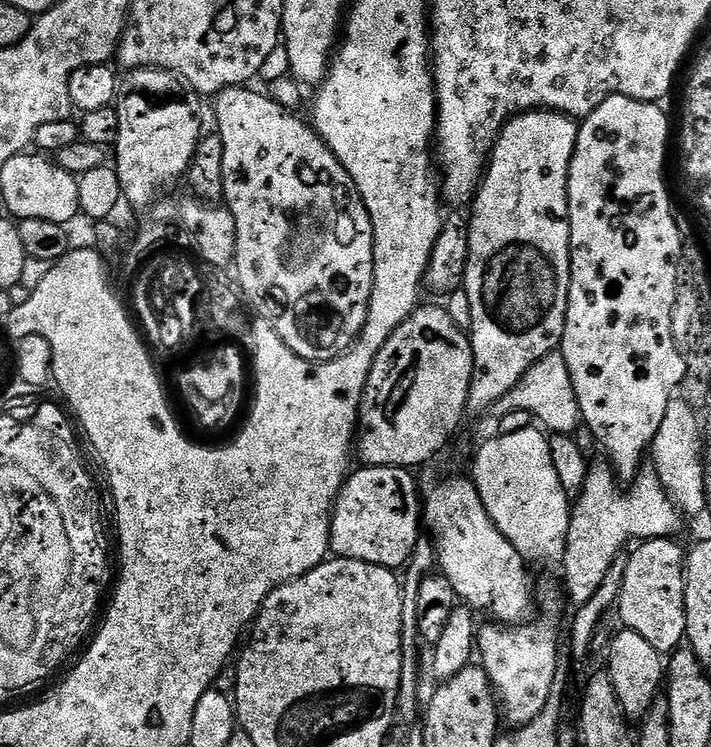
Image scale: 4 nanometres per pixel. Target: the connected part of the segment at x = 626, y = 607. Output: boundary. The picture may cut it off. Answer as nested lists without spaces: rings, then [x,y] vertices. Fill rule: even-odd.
[[[672,538],[663,540],[646,540],[637,543],[631,549],[626,566],[625,578],[622,581],[620,596],[615,602],[615,611],[620,611],[621,625],[624,628],[634,630],[634,634],[642,634],[654,650],[661,654],[671,654],[685,643],[686,637],[686,606],[684,605],[684,562],[685,549],[676,545]]]

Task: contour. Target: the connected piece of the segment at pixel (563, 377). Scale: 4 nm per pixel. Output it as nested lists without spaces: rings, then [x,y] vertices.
[[[559,351],[543,356],[538,363],[530,366],[530,370],[526,370],[526,374],[518,382],[518,386],[514,386],[514,390],[507,392],[496,403],[494,412],[497,417],[502,417],[511,410],[528,411],[537,425],[543,426],[552,434],[572,434],[576,432],[576,427],[578,429],[581,427],[580,407],[574,394],[570,370]]]

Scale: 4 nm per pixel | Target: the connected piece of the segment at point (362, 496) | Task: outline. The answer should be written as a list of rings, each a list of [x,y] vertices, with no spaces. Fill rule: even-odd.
[[[360,466],[349,475],[345,480],[343,488],[340,490],[339,496],[336,498],[336,504],[332,508],[332,542],[330,545],[331,551],[335,553],[341,560],[357,560],[358,562],[366,562],[374,566],[382,566],[393,570],[400,570],[407,565],[412,558],[412,552],[416,548],[417,542],[422,539],[422,496],[421,493],[416,493],[416,480],[411,471],[406,468],[370,468]]]

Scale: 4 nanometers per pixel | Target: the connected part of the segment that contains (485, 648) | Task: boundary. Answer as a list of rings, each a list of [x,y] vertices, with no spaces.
[[[540,620],[529,628],[509,626],[499,622],[484,622],[476,634],[475,651],[479,667],[484,669],[498,701],[501,721],[513,729],[524,728],[547,706],[553,685],[558,637],[548,620]]]

